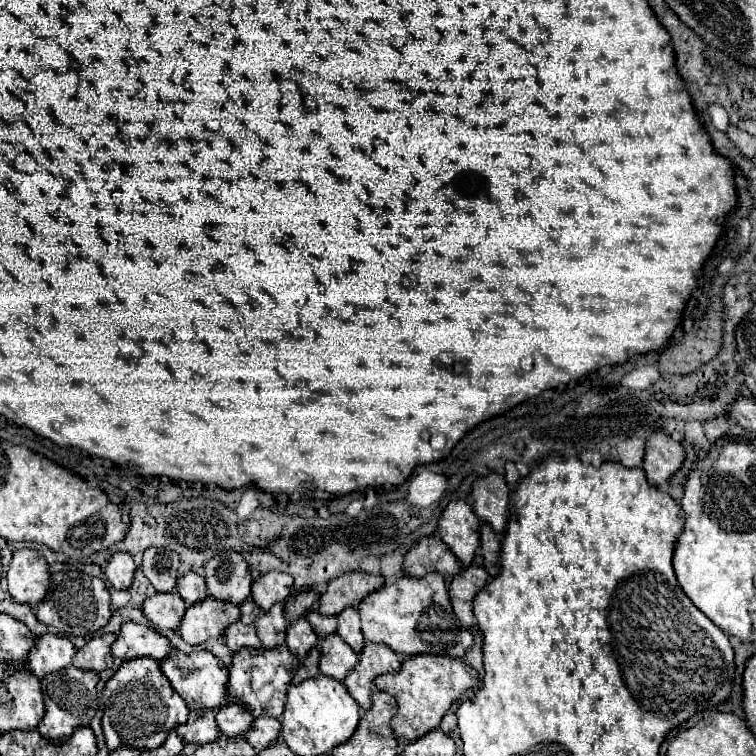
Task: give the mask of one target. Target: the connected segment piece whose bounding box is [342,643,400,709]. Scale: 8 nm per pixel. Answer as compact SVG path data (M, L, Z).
M366 643L358 653L358 663L354 671L350 669L350 673L342 683L362 709L370 709L372 703L370 693L374 677L398 671L398 667L400 667L400 655L390 651L390 647L386 647L384 643Z

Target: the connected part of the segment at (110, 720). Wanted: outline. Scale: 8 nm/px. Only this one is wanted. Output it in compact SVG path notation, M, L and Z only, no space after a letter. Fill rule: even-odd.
M142 657L122 661L112 679L106 681L102 699L106 707L102 715L102 731L106 745L112 751L118 747L134 747L138 751L160 747L178 723L186 723L190 713L186 703L182 703L182 697L172 691L170 683L166 683L158 661Z

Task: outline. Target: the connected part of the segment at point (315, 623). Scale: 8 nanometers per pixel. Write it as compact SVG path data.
M312 609L306 613L306 619L318 637L324 637L324 635L336 631L336 617L322 617L318 611Z

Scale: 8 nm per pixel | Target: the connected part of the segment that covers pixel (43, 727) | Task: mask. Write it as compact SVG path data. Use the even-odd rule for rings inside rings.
M66 667L62 671L50 673L42 679L42 695L44 695L44 717L38 723L38 731L44 739L52 743L66 743L70 735L84 725L90 725L90 719L94 717L98 709L96 697L96 683L98 675L94 671L82 671L78 667Z

